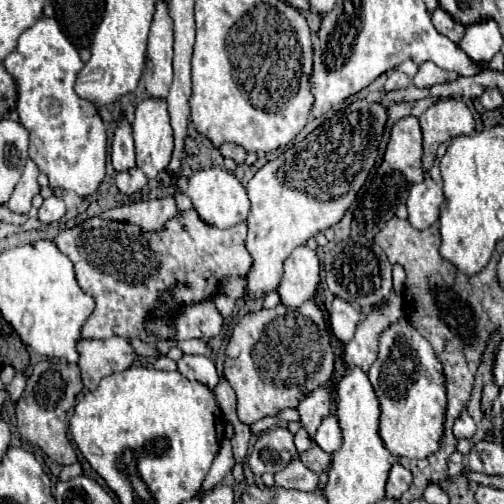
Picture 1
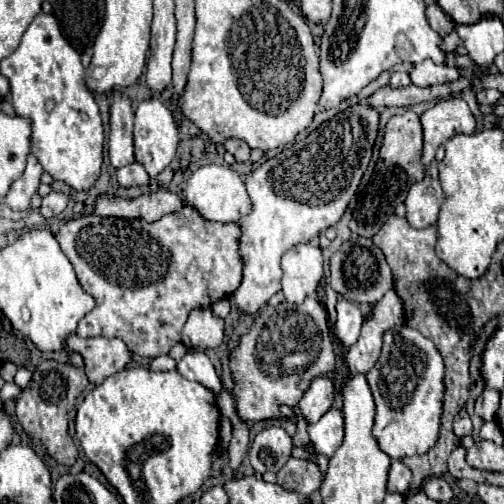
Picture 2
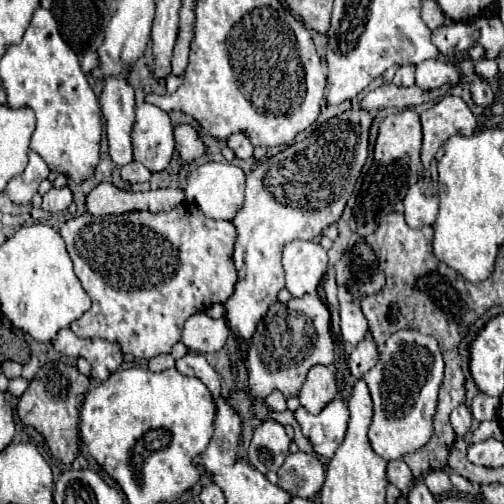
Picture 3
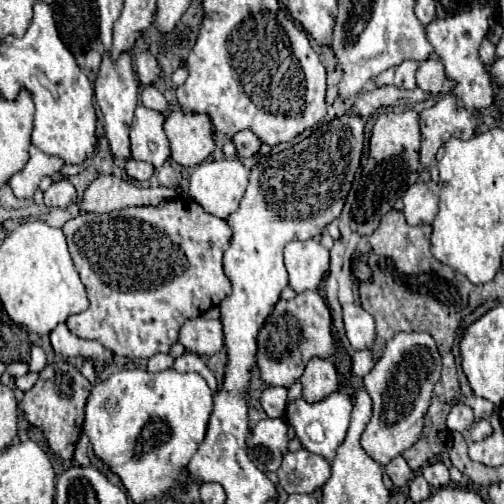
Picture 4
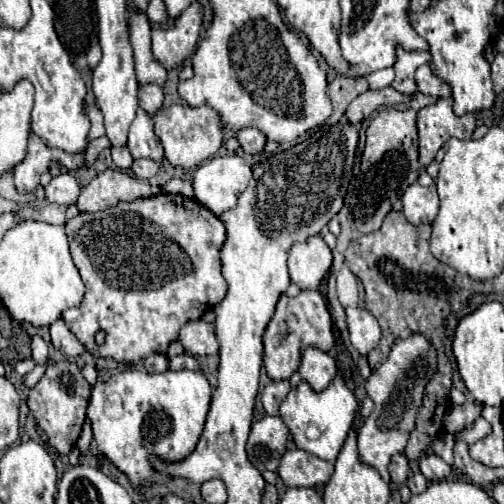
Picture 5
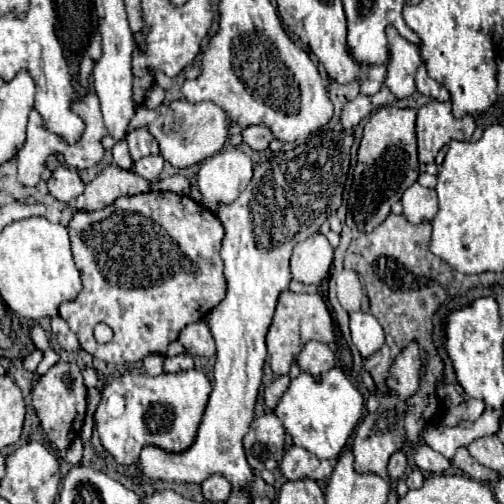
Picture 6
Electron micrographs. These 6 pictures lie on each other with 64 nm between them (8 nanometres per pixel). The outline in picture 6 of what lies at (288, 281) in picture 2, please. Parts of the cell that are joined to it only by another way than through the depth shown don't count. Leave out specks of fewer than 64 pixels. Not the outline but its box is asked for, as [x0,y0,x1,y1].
[290,232,334,284]

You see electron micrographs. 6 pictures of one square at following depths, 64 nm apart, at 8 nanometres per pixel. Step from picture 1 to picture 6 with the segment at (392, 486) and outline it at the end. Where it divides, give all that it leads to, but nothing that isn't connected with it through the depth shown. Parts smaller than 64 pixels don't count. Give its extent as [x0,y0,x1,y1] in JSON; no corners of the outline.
[388,450,408,480]

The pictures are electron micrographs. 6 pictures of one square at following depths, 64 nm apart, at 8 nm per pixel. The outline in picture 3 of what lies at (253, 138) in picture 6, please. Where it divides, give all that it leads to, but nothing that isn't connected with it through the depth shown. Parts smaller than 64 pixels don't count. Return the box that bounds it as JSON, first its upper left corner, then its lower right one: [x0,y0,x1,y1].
[226,134,254,160]

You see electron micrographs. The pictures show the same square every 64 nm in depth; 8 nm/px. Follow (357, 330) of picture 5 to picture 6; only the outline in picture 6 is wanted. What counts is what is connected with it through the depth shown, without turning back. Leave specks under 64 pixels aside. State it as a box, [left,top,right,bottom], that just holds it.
[350,312,384,358]

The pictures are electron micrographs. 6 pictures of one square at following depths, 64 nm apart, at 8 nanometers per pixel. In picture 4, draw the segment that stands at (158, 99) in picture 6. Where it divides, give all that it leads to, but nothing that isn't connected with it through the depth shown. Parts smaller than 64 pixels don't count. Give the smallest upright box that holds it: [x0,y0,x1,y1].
[140,86,168,112]

